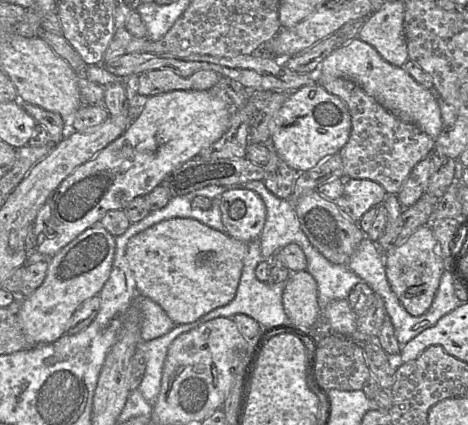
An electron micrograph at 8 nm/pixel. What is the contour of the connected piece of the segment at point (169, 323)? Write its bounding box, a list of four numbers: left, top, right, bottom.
[134,295,176,341]

